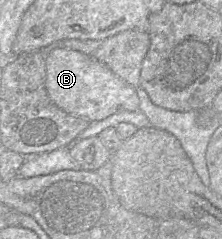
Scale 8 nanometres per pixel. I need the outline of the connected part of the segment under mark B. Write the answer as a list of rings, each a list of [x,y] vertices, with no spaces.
[[[54,48],[46,54],[45,62],[47,94],[63,111],[96,122],[120,111],[139,110],[136,88],[123,81],[98,60],[79,51]]]

